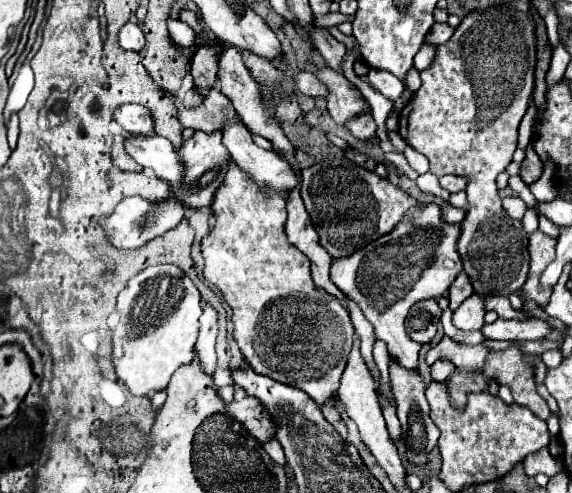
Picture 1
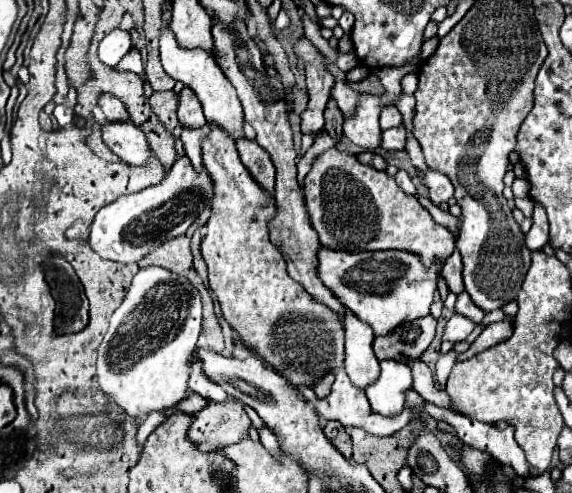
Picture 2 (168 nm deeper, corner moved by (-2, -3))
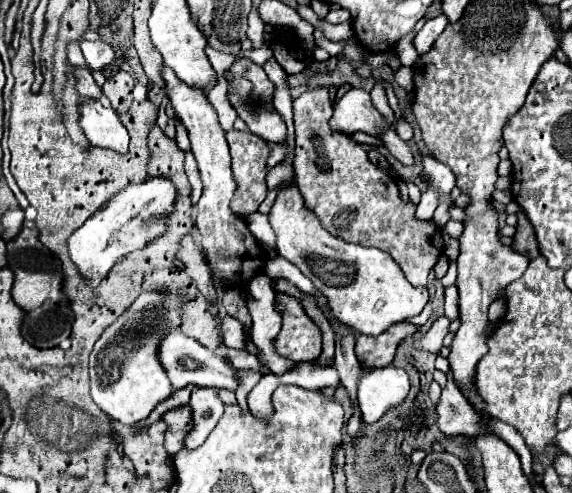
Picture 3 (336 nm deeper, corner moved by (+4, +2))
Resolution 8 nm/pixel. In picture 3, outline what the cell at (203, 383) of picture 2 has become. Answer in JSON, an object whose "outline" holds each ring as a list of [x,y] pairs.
{"outline":[[[194,387],[190,397],[192,407],[192,419],[194,429],[188,433],[184,447],[196,449],[204,443],[204,439],[210,435],[210,431],[216,427],[218,419],[224,413],[224,403],[218,397],[218,391],[212,387]]]}

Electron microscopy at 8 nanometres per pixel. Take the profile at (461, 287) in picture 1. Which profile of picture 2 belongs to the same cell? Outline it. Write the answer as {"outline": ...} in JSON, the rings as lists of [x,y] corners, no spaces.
{"outline":[[[458,250],[446,260],[446,264],[442,266],[442,276],[448,284],[448,288],[454,292],[454,294],[460,294],[464,290],[464,284],[462,284],[462,260],[460,260],[460,254]]]}

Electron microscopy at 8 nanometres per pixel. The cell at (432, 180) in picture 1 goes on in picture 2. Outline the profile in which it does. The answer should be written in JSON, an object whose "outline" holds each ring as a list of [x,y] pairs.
{"outline":[[[408,134],[406,153],[408,154],[410,160],[414,162],[414,166],[416,166],[416,168],[420,168],[422,172],[426,172],[426,170],[428,170],[423,152],[420,150],[420,144],[414,140],[414,136],[412,136],[412,134]]]}

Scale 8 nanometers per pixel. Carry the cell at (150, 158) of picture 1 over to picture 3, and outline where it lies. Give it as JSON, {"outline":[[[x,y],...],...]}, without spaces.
{"outline":[[[80,101],[80,127],[92,145],[112,149],[116,153],[128,153],[130,137],[126,127],[122,125],[118,113],[104,107],[100,101]]]}

